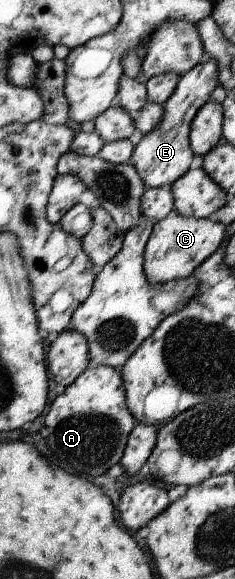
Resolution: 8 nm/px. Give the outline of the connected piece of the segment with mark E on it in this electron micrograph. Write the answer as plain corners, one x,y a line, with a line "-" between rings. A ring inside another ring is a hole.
207,57
197,67
181,76
177,90
169,100
162,105
164,113
158,125
146,135
138,136
134,151
129,162
137,169
147,189
165,187
179,180
191,166
193,152
189,146
189,124
195,118
196,112
209,102
212,92
219,85
219,68
217,61

